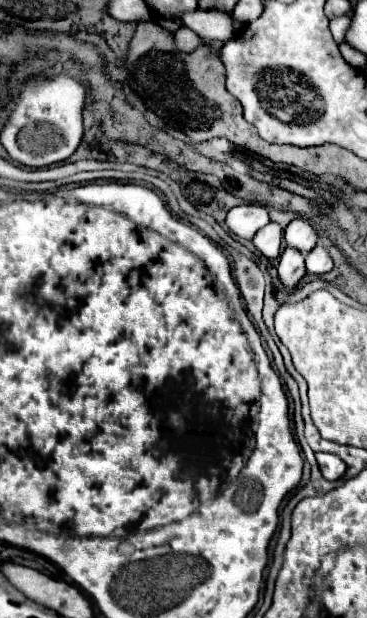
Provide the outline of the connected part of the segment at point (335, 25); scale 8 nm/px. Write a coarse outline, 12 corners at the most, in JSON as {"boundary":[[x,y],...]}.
{"boundary":[[349,16],[329,20],[331,34],[337,42],[343,42],[349,28]]}

